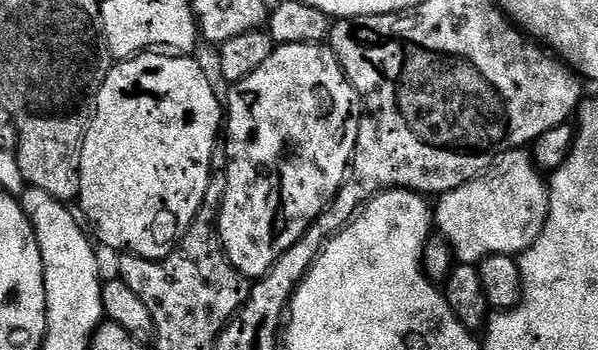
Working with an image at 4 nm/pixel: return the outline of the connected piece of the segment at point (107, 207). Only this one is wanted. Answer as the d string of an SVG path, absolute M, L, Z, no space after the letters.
M150 50L145 54L131 56L129 60L115 63L104 86L100 86L98 98L94 101L94 114L86 138L82 142L80 158L80 190L77 203L86 211L86 219L98 231L97 239L110 248L119 248L119 253L143 256L145 260L162 260L169 256L181 241L185 231L198 218L198 210L207 203L206 191L210 188L210 167L214 164L214 147L219 147L220 133L224 128L224 104L214 93L214 84L206 77L206 72L194 61L190 54L159 54Z

